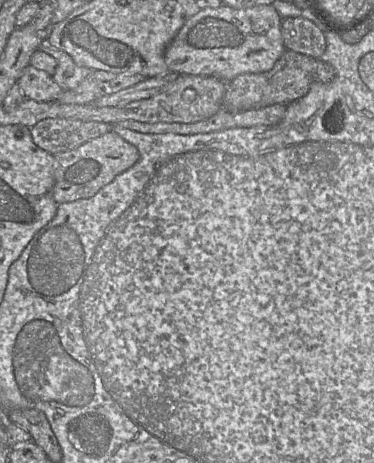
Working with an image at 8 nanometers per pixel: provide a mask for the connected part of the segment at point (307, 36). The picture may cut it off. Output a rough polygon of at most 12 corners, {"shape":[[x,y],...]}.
{"shape":[[283,18],[288,51],[320,58],[323,31],[307,18]]}

